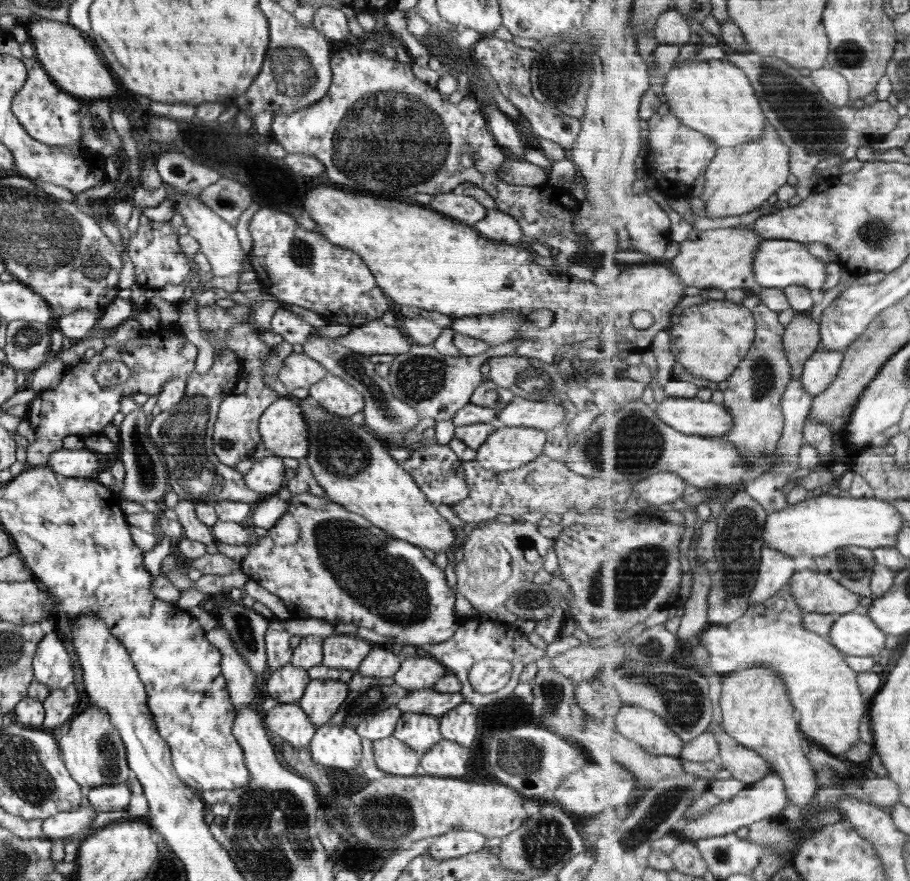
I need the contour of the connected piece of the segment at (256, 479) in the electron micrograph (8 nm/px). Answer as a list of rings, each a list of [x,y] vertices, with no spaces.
[[[273,455],[260,461],[253,460],[251,469],[245,474],[246,488],[258,492],[262,498],[278,494],[285,488],[284,462],[282,457]]]

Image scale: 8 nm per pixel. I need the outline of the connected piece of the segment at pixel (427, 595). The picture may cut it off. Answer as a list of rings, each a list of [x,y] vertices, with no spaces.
[[[307,491],[287,501],[290,506],[286,514],[266,536],[259,538],[239,563],[240,572],[279,596],[294,618],[318,618],[334,628],[351,622],[393,639],[395,643],[415,648],[452,639],[461,623],[455,613],[456,595],[447,584],[445,572],[428,560],[420,547],[388,536],[366,518],[349,512],[327,497],[319,498]]]

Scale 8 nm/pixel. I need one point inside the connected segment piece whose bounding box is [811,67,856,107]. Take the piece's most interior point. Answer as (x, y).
(835, 86)

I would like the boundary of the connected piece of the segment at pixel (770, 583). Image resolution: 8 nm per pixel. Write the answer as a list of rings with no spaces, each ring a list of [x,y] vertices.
[[[770,546],[765,548],[762,573],[753,592],[753,604],[766,602],[791,584],[798,573],[798,562],[797,558],[786,556],[786,553]]]

